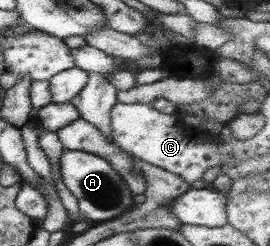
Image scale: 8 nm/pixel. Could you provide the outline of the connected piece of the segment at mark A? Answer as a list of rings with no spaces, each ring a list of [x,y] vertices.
[[[64,150],[59,157],[58,171],[65,187],[77,199],[78,214],[81,214],[82,219],[102,223],[115,220],[131,209],[131,204],[133,204],[131,190],[119,178],[119,174],[109,166],[107,160],[79,150]]]

